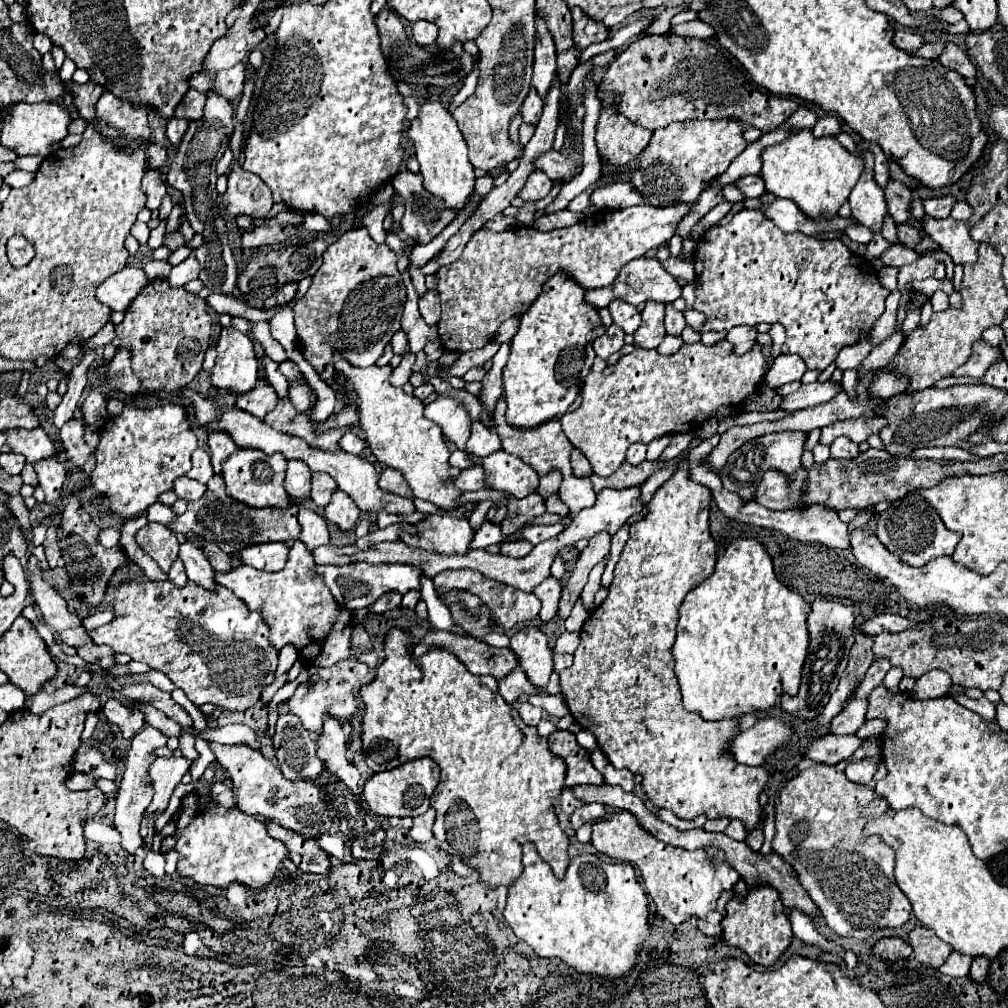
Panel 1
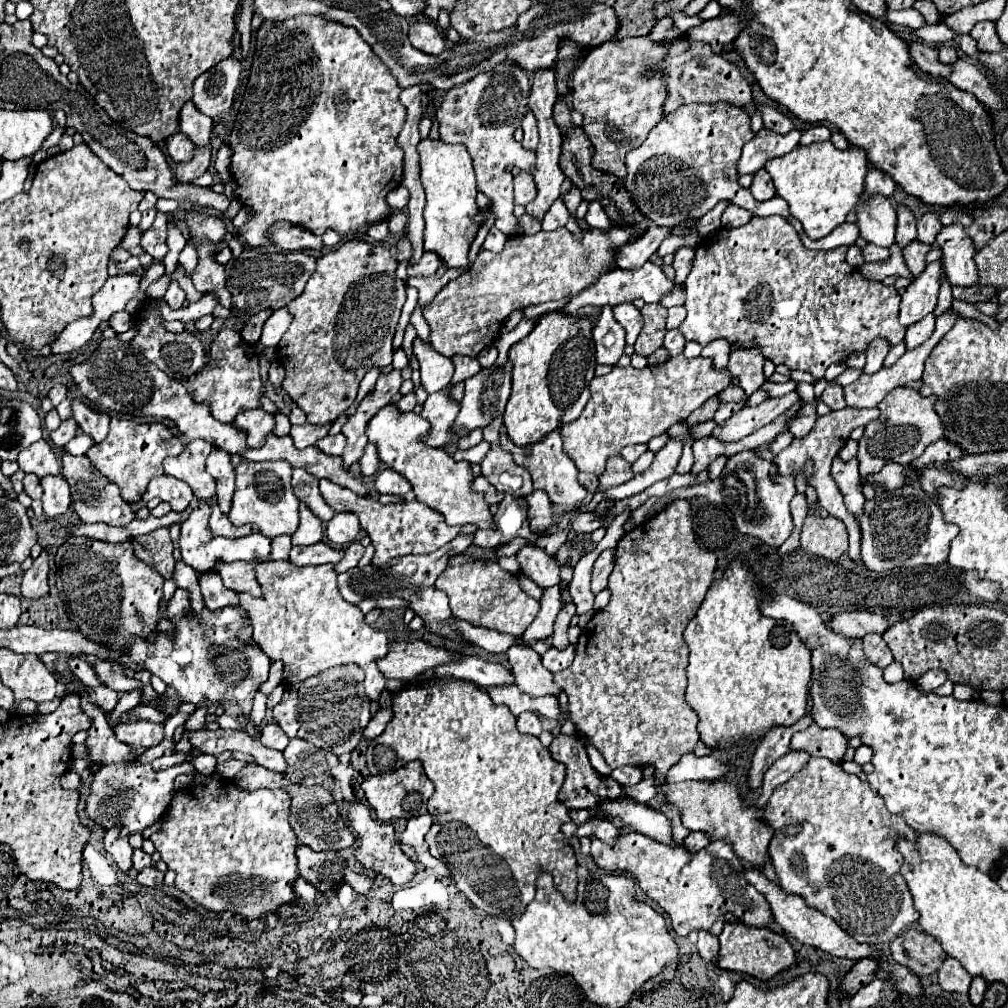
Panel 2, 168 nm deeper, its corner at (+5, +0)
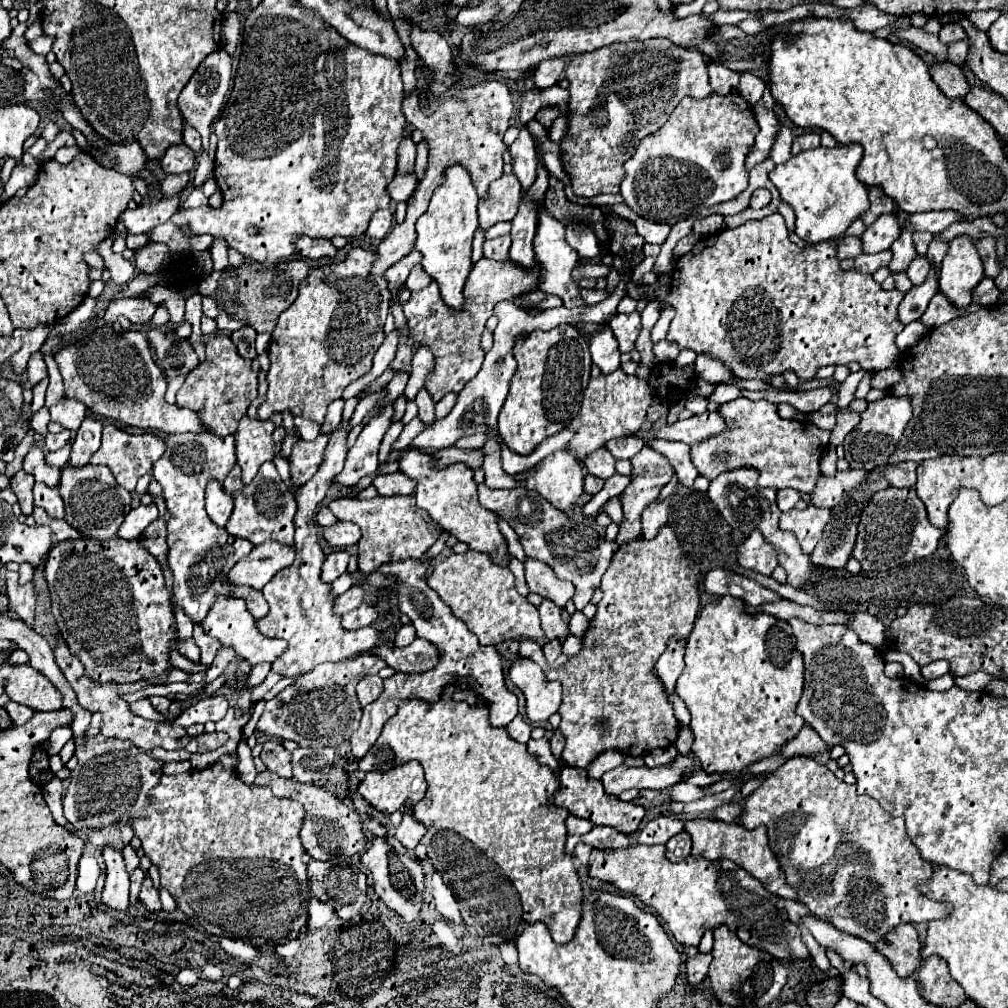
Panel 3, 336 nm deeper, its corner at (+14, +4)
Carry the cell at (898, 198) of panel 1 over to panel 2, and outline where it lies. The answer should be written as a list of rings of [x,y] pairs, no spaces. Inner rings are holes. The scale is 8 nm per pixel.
[[[898,205],[896,207],[896,217],[898,217],[898,223],[896,223],[896,243],[900,247],[904,247],[906,243],[916,239],[916,227],[914,227],[916,219],[914,219],[912,211],[906,205]]]

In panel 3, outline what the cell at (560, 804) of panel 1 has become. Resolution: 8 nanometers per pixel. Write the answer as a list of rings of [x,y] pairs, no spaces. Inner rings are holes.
[[[569,815],[567,829],[571,835],[583,835],[583,833],[589,833],[593,829],[593,823],[589,823],[587,819],[577,819],[575,815]]]

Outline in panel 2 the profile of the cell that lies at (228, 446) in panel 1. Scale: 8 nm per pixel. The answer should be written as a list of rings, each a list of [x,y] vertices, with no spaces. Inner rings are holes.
[[[216,447],[206,461],[206,471],[216,479],[216,495],[218,505],[224,513],[230,511],[230,499],[234,493],[234,467],[230,461],[230,455]]]

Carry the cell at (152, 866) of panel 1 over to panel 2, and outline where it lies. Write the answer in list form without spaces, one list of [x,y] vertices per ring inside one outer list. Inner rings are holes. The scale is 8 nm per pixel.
[[[144,867],[140,873],[138,873],[138,883],[144,885],[144,887],[158,887],[162,885],[162,879],[164,879],[164,873],[158,871],[156,867]]]

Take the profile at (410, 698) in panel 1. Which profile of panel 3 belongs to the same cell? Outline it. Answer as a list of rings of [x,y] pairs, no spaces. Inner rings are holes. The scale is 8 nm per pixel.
[[[447,687],[441,701],[433,705],[417,699],[401,703],[397,715],[385,723],[377,743],[369,749],[365,759],[359,761],[359,769],[365,773],[377,769],[387,771],[391,765],[407,763],[411,759],[423,765],[429,789],[427,797],[415,805],[413,817],[427,827],[427,835],[423,839],[431,839],[427,851],[437,855],[437,863],[433,863],[433,867],[441,873],[443,883],[453,891],[467,927],[495,933],[499,941],[513,941],[525,915],[525,923],[545,923],[553,940],[566,944],[575,935],[581,921],[583,891],[573,857],[565,853],[565,819],[569,817],[569,811],[559,809],[553,803],[559,781],[549,767],[539,765],[527,753],[527,747],[513,741],[505,729],[489,727],[489,707],[485,703],[475,707],[457,703],[451,699],[455,691],[457,687]],[[439,831],[453,831],[463,839],[457,839],[451,833],[437,835]]]

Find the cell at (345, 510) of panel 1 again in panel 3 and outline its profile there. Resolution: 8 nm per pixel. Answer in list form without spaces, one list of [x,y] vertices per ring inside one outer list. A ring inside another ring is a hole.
[[[339,521],[333,527],[325,527],[323,535],[331,547],[341,547],[341,549],[353,547],[361,539],[359,527],[355,523],[347,523],[347,521]]]

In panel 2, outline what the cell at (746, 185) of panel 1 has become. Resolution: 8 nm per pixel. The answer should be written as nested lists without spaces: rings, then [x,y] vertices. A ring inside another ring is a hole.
[[[764,169],[754,173],[754,181],[750,185],[750,191],[752,191],[754,199],[758,199],[758,201],[766,201],[766,199],[774,197],[774,187],[770,183],[770,175],[766,175]]]

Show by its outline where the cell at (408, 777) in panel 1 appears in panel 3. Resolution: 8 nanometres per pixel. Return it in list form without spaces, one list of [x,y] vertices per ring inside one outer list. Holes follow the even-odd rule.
[[[409,761],[385,773],[371,771],[357,787],[357,793],[381,813],[413,813],[415,803],[425,797],[425,791],[425,773],[417,761]]]

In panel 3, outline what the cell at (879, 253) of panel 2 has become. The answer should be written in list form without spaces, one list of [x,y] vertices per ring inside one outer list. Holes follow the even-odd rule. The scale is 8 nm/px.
[[[843,237],[843,239],[839,239],[839,243],[837,243],[837,259],[839,261],[843,261],[847,257],[855,259],[859,253],[863,253],[859,237]]]

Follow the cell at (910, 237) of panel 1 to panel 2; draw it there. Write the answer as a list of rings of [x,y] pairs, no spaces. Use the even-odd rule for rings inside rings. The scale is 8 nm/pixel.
[[[918,239],[912,241],[912,243],[908,243],[908,245],[902,249],[904,261],[906,261],[906,265],[908,265],[908,269],[912,271],[914,277],[924,271],[924,267],[926,267],[924,257],[926,257],[928,251],[930,251],[930,245],[926,245],[926,243],[918,241]]]

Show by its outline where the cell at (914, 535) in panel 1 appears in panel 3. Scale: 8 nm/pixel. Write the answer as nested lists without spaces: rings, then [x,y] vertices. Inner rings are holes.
[[[887,489],[873,497],[873,503],[865,507],[859,523],[859,535],[853,549],[853,557],[861,563],[863,571],[887,571],[895,565],[909,563],[931,555],[943,531],[933,527],[927,519],[927,509],[917,497],[915,489]]]

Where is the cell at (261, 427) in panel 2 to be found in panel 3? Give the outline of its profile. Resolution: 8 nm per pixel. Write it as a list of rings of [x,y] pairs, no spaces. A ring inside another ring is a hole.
[[[241,419],[241,425],[237,427],[235,439],[237,439],[237,463],[243,469],[243,483],[249,485],[253,477],[257,475],[259,467],[265,461],[271,461],[275,455],[275,443],[273,443],[273,431],[275,425],[269,421],[259,419]]]

